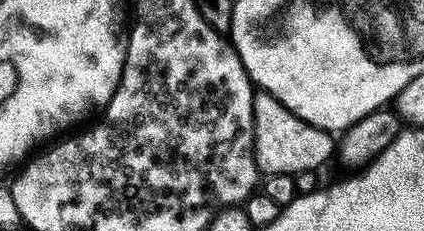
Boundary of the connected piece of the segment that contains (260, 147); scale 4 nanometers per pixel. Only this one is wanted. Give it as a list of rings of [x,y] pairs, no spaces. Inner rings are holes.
[[[261,90],[254,93],[254,156],[258,159],[259,169],[263,173],[275,176],[276,174],[288,174],[294,176],[300,172],[313,172],[321,169],[321,164],[330,160],[330,155],[336,152],[336,140],[329,132],[322,128],[312,126],[304,122],[296,114],[292,114],[272,94]]]

